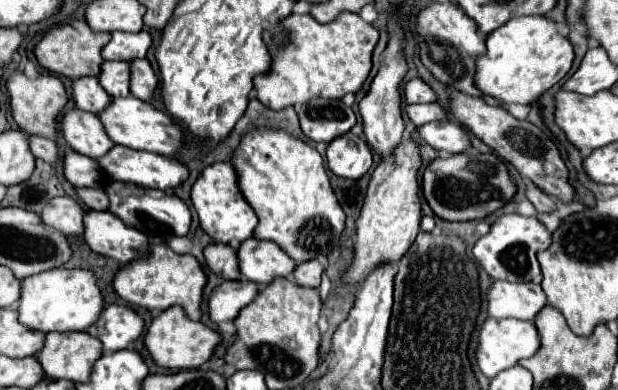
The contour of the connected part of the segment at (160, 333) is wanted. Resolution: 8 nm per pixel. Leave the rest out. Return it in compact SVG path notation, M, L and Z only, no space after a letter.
M174 305L166 311L162 311L158 317L152 319L146 337L144 337L144 347L148 349L152 361L158 367L166 367L166 369L198 369L202 363L206 363L214 351L214 347L218 345L220 335L216 331L212 331L210 327L206 327L204 323L198 321L190 321L184 311Z

